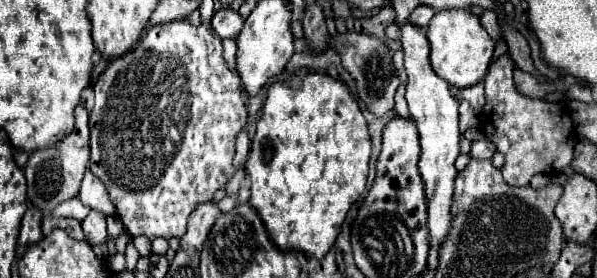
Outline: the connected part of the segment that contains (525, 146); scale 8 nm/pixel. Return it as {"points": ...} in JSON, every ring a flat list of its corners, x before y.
{"points":[[507,54,491,64,489,74,485,76,487,104,483,106,479,120,487,138,505,156,505,166,501,168,505,182,511,186,527,186,531,176,537,172,553,174,569,170,573,160,575,128,563,106,519,94,513,82,513,70,515,64]]}

